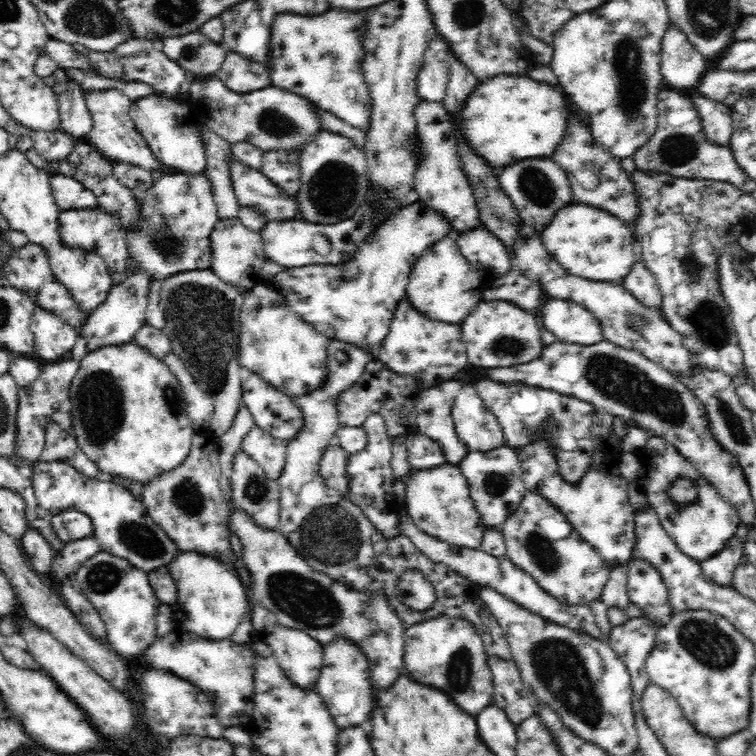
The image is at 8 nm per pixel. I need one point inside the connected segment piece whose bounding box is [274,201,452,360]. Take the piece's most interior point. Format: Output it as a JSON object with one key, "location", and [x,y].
{"location":[355,302]}

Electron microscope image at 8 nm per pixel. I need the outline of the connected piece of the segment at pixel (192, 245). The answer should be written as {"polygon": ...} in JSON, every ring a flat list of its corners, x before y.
{"polygon":[[168,170,156,176,153,185,140,194,139,218,141,221,135,229,126,229,129,258,138,264,142,271,150,274,152,280,160,282,170,276,185,271,210,269,212,263,211,232,221,219,217,215,217,206,204,172,188,174,177,170]]}

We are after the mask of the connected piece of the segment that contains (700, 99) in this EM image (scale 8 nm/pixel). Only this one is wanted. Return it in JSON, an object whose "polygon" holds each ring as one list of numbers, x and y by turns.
{"polygon":[[691,93,691,99,700,115,706,139,718,145,728,145,734,132,731,107,697,93]]}

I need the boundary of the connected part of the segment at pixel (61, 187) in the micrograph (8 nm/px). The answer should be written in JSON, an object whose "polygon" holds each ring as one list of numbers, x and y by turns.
{"polygon":[[52,174,50,178,52,196,61,211,99,208,96,195,72,177]]}

